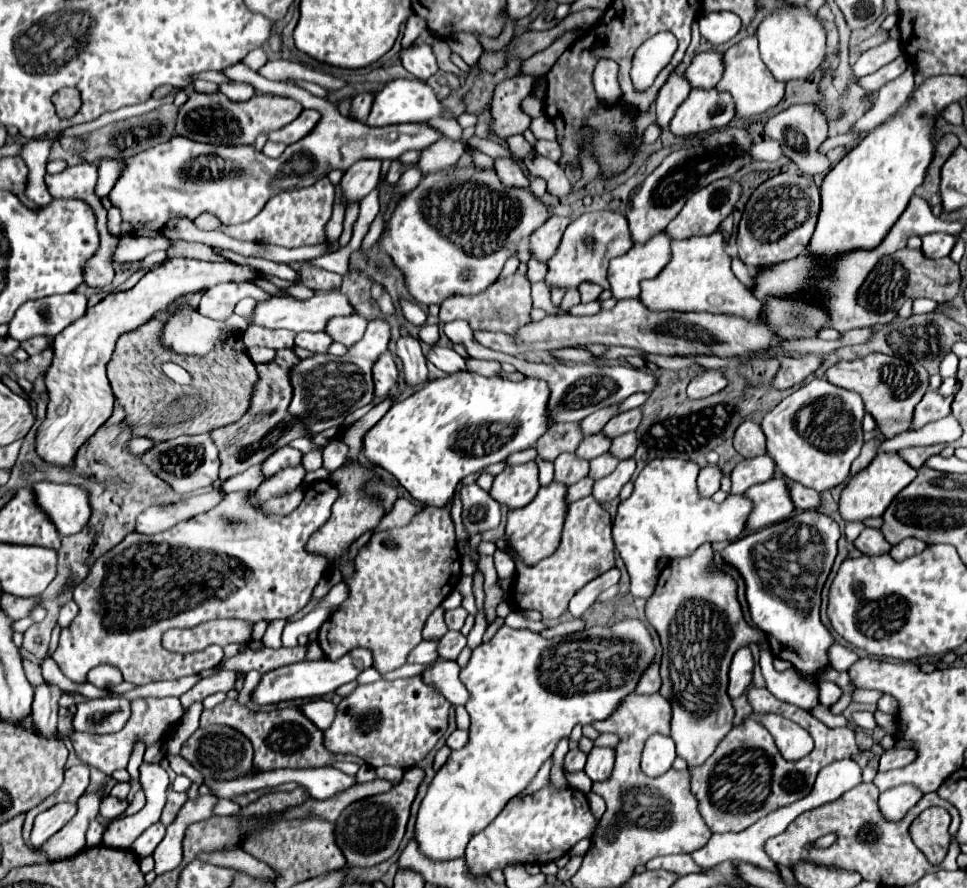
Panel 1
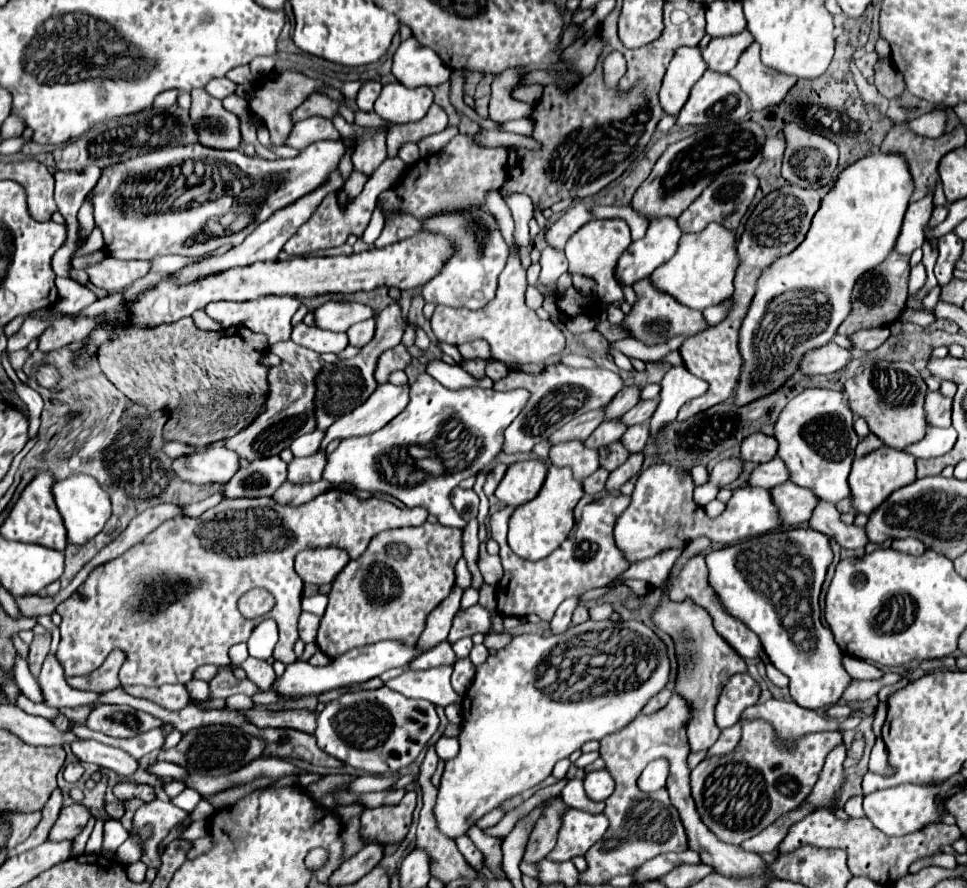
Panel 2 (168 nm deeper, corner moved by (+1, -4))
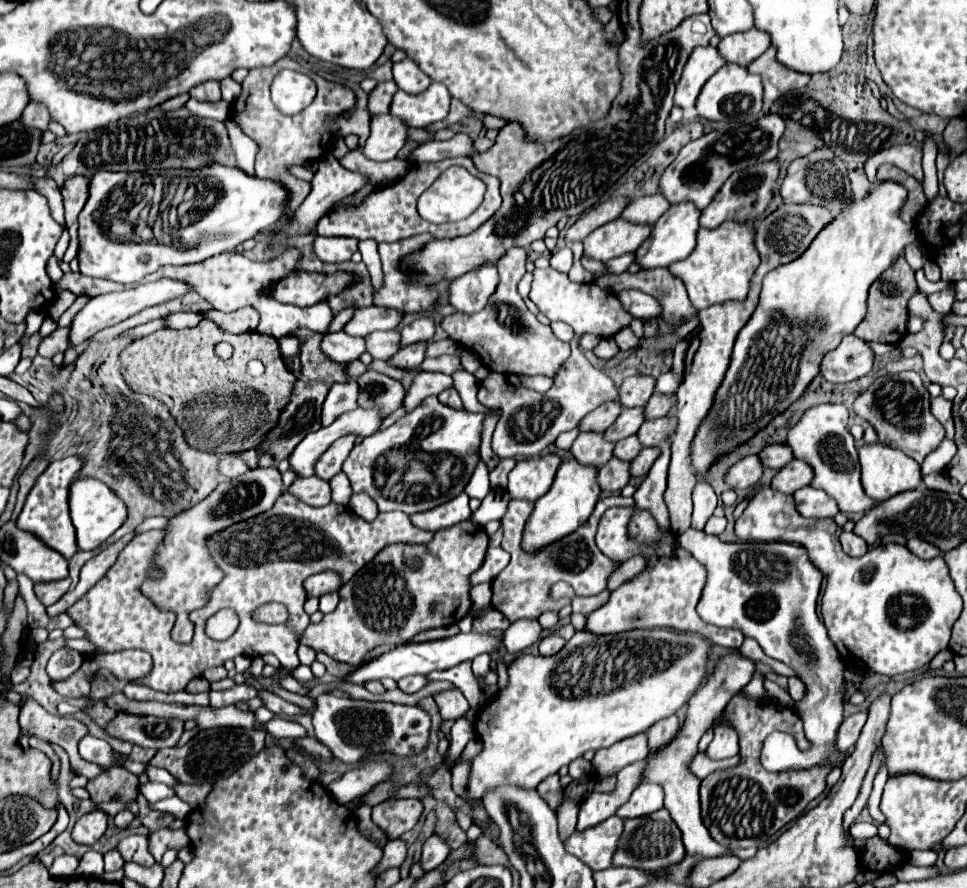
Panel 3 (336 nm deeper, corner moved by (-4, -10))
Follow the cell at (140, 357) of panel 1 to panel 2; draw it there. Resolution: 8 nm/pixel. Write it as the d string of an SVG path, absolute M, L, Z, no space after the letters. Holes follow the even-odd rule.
M180 318L178 322L162 326L130 326L118 336L98 348L98 362L108 380L132 402L148 410L166 410L168 422L164 428L166 440L184 442L190 446L208 446L212 442L230 438L250 426L264 410L268 396L268 366L260 364L268 352L266 336L254 334L246 326L230 326L220 332L200 330L192 318Z

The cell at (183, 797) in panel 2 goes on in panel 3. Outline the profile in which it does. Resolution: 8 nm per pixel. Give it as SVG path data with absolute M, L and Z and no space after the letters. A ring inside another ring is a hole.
M165 798L165 800L161 800L161 802L157 802L157 804L151 804L155 810L161 810L161 812L171 812L175 818L179 818L179 820L187 820L187 814L191 814L193 812L193 808L187 804L187 802L183 802L181 798Z

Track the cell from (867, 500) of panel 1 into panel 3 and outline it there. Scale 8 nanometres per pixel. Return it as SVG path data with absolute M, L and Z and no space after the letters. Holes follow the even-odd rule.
M881 442L875 444L863 444L859 448L859 462L861 462L861 484L865 488L865 494L873 500L887 500L899 492L905 492L909 488L917 488L923 484L923 474L921 474L921 466L913 460L907 458L903 452L893 450Z

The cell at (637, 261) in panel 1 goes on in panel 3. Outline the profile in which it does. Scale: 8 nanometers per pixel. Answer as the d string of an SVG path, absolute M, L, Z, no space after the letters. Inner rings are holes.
M683 202L683 204L675 204L671 206L653 226L651 236L639 246L635 262L641 270L649 270L649 268L667 268L673 262L679 262L683 258L687 258L693 248L695 248L695 234L699 230L699 216L701 212L691 204L691 202Z

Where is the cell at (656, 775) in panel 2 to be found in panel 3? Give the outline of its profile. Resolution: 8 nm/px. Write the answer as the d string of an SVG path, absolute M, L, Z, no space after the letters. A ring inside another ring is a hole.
M639 784L633 790L629 802L617 810L617 816L627 818L627 816L651 814L651 812L663 808L663 796L665 796L665 792L659 784Z

